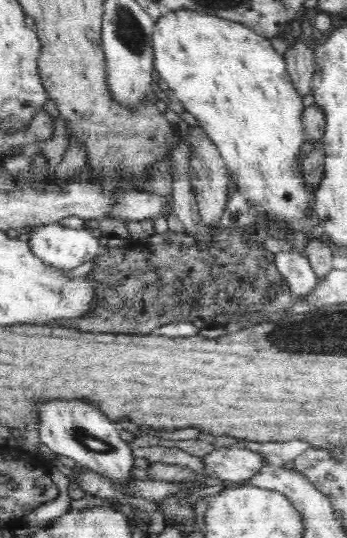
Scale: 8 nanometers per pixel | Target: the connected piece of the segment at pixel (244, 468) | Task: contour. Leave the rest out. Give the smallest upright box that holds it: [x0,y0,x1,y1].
[201,447,266,484]

